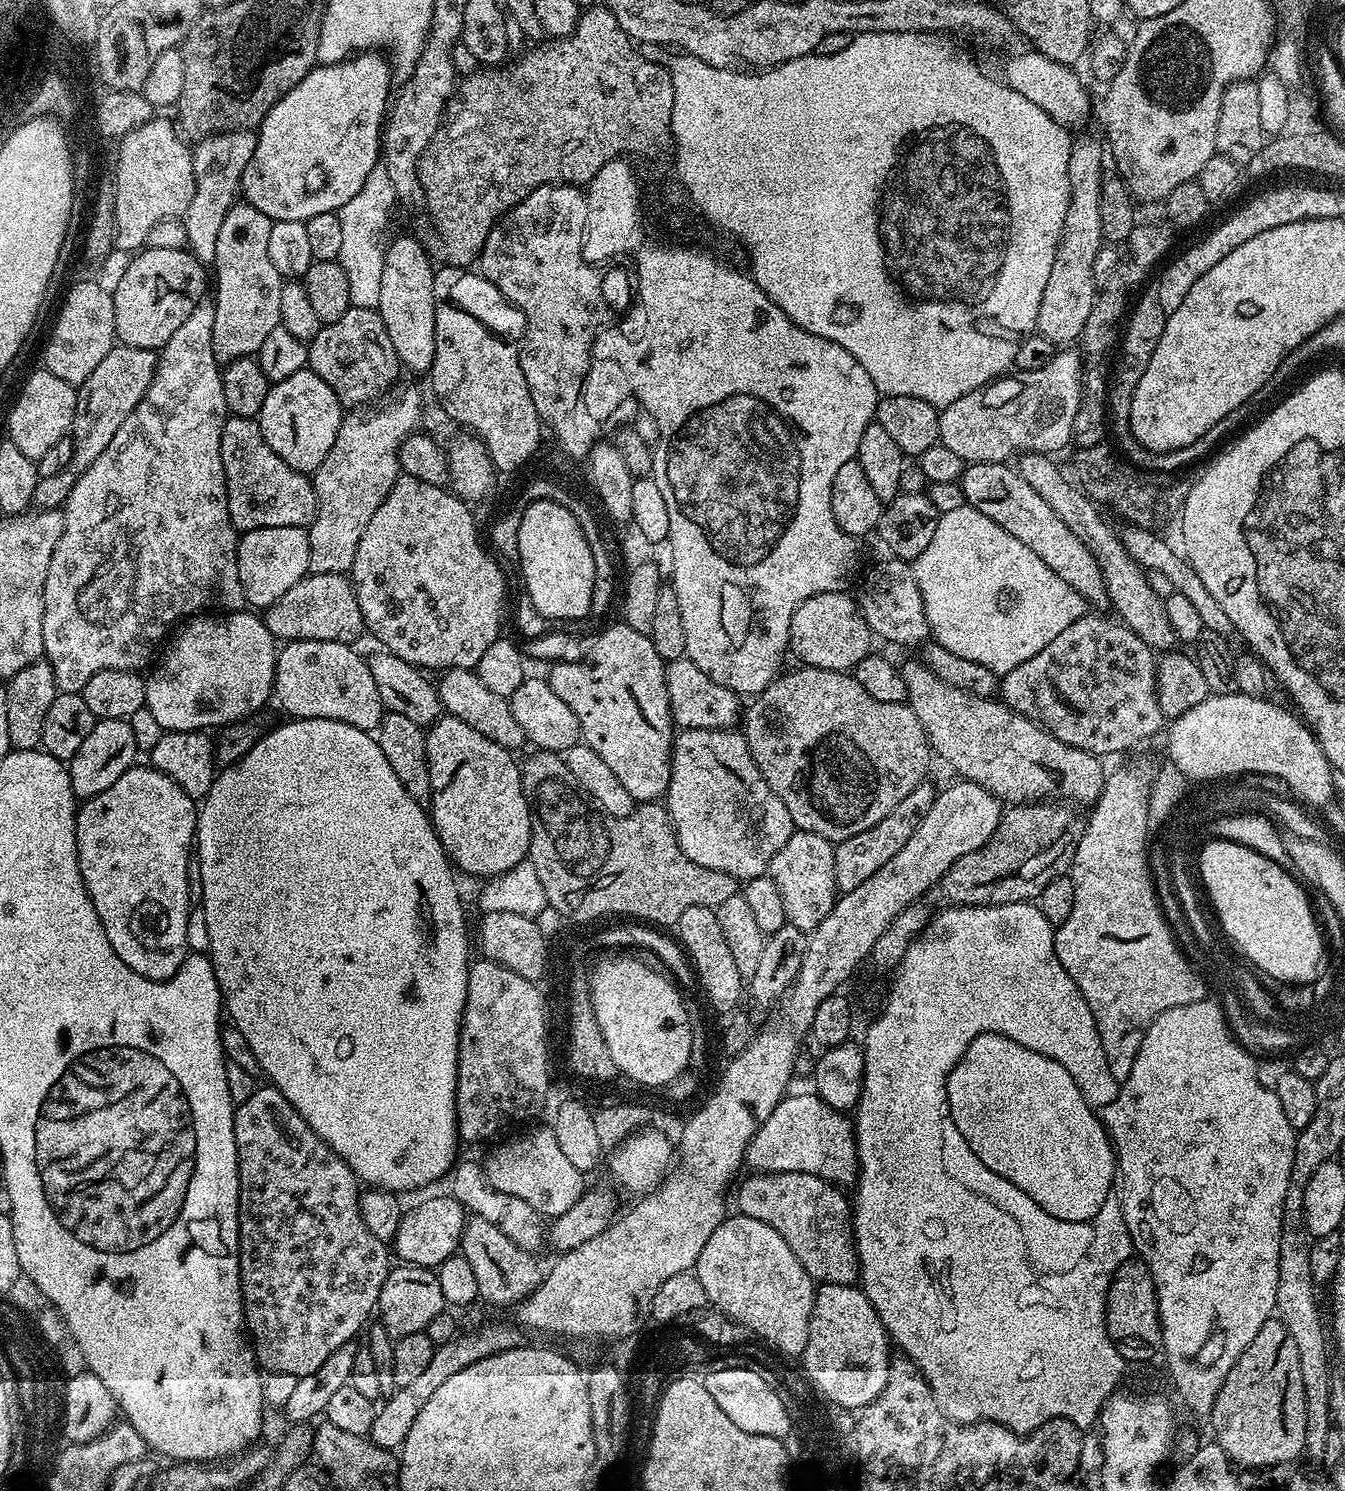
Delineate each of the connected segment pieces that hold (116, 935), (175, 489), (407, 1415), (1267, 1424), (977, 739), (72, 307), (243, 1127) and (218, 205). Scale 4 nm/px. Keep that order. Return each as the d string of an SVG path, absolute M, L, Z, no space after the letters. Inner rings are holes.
M151 766L140 767L128 768L110 790L87 797L77 807L76 845L84 885L114 954L147 980L171 980L190 952L186 868L194 854L198 804L166 774Z
M211 299L201 300L194 306L190 318L174 330L170 342L159 349L156 372L144 397L122 426L118 426L118 432L110 438L106 450L102 450L89 468L76 477L70 494L64 499L64 529L54 546L50 570L46 570L42 614L44 656L54 670L56 686L61 692L79 693L98 670L130 672L143 669L156 643L171 630L172 624L179 625L185 618L195 617L203 608L225 608L225 613L231 614L245 607L244 587L238 578L236 561L238 533L230 522L228 487L220 453L222 426L229 410L224 397L224 377L212 349L215 309ZM110 528L112 538L116 538L114 552L122 548L124 562L132 566L132 570L122 570L120 578L124 584L118 586L116 602L116 592L104 590L104 606L80 610L84 604L76 600L82 582L90 580L92 566L96 568L106 552L102 538L108 538Z
M484 1324L481 1328L466 1333L465 1336L457 1335L450 1342L439 1345L434 1358L430 1358L430 1366L426 1366L424 1373L416 1381L410 1382L410 1386L397 1388L393 1396L387 1397L379 1405L370 1433L373 1443L380 1448L399 1449L400 1445L404 1443L406 1434L410 1434L410 1426L414 1426L414 1418L418 1418L422 1406L426 1406L426 1402L434 1395L434 1390L438 1390L438 1386L442 1386L442 1382L446 1382L446 1378L450 1378L450 1374L458 1374L458 1370L466 1370L466 1366L487 1356L521 1347L521 1329L509 1324Z
M1270 1319L1254 1334L1254 1342L1242 1350L1238 1362L1226 1374L1218 1394L1214 1398L1212 1428L1216 1431L1214 1440L1220 1444L1233 1465L1245 1464L1248 1468L1271 1469L1284 1466L1287 1460L1298 1457L1304 1451L1306 1442L1306 1390L1302 1390L1302 1370L1298 1363L1298 1345L1290 1338L1290 1330L1278 1319Z
M912 658L905 664L901 663L899 670L908 687L908 700L914 714L918 714L918 722L922 722L922 730L926 730L933 753L937 757L941 756L957 772L955 774L957 777L972 780L978 786L989 788L997 800L1008 806L1060 797L1077 805L1088 804L1087 806L1095 805L1099 800L1106 779L1106 768L1100 765L1103 764L1101 757L1078 750L1054 738L1039 724L1027 720L1025 716L997 699L972 696L969 692L954 690L954 686L946 686L946 682L938 679L926 665L920 663L919 659Z
M80 280L62 296L64 305L52 324L52 333L44 344L43 371L62 378L62 382L78 386L90 378L90 373L110 354L117 343L116 323L114 322L114 302L112 292L92 280Z
M257 1086L254 1094L246 1098L246 1102L235 1105L234 1146L238 1154L240 1179L240 1293L244 1299L244 1322L254 1345L254 1355L265 1373L286 1374L297 1378L309 1376L314 1374L314 1370L318 1370L318 1366L322 1366L322 1362L326 1362L326 1358L330 1358L330 1354L334 1354L334 1350L338 1350L343 1344L353 1343L357 1339L355 1336L360 1331L360 1335L365 1331L369 1323L368 1315L377 1311L380 1291L390 1271L390 1248L367 1229L360 1213L361 1193L356 1190L358 1180L350 1166L300 1117L291 1102L276 1088Z
M229 130L211 133L195 145L192 153L194 166L194 198L184 211L182 223L188 239L187 247L193 256L201 262L212 262L216 259L218 230L232 209L234 199L240 188L240 179L256 149L257 133L252 130Z

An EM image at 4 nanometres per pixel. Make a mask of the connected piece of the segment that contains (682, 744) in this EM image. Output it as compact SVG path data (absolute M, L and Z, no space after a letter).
M685 728L672 745L672 773L666 793L666 807L676 827L676 837L688 860L710 870L722 870L737 881L753 880L772 867L774 854L790 842L794 825L790 810L770 790L748 749L743 731L727 728Z

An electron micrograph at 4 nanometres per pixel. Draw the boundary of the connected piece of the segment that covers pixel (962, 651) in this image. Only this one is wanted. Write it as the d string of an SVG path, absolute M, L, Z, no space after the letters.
M965 506L943 513L930 546L918 554L911 567L935 643L997 674L1022 666L1026 658L1034 658L1038 650L1050 646L1066 626L1086 612L1085 600L1069 584L1062 582L1026 542L1018 542L1014 534L986 520L977 508Z

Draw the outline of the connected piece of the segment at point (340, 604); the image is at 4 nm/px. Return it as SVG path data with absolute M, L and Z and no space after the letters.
M311 574L303 576L278 602L274 602L269 608L263 609L262 619L270 634L280 642L290 640L329 640L330 642L342 642L343 644L355 645L360 635L365 635L364 619L362 610L358 610L358 598L352 589L351 579L347 575L338 574Z

